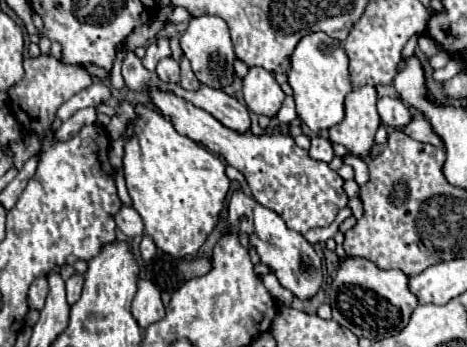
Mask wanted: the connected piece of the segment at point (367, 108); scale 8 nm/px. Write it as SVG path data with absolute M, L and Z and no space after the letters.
M367 85L367 87L359 87L359 89L353 89L347 97L345 97L345 119L331 127L329 129L329 139L333 143L341 143L345 145L353 155L357 157L367 157L371 153L371 147L373 147L373 137L375 137L375 131L379 127L379 113L377 113L377 91L373 85Z

